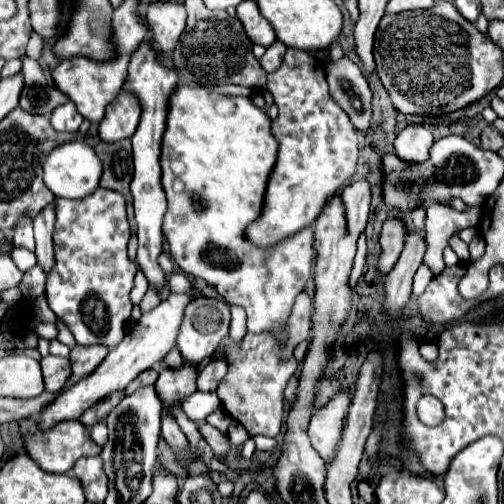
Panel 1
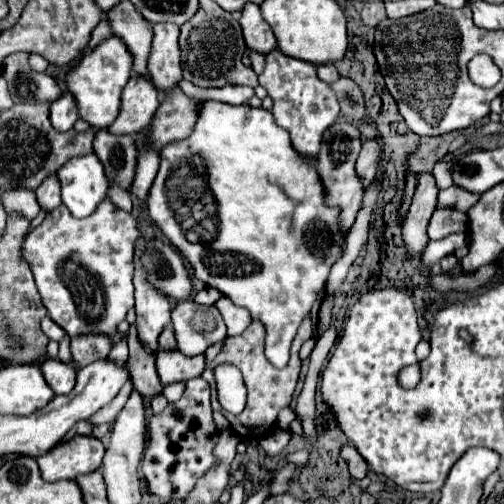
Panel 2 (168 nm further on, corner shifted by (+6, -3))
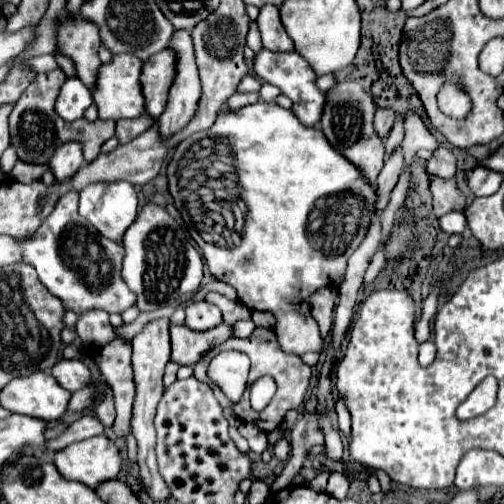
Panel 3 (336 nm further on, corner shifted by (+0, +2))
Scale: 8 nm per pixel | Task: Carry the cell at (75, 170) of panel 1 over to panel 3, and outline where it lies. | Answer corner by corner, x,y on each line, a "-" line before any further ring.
95,182
79,192
79,214
111,240
121,240
127,226
135,222
137,204
137,194
129,182

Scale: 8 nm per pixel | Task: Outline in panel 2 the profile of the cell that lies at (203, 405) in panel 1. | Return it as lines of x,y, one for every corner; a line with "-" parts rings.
175,382
168,385
163,385
163,395
169,402
180,399
185,389
185,382

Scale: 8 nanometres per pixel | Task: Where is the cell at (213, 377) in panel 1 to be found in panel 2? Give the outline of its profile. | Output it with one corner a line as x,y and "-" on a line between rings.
201,377
191,379
179,401
167,403
161,413
153,413
149,419
149,437
141,459
141,471
149,481
151,493
165,501
185,501
195,483
217,465
213,447
217,445
219,433
209,397
209,385

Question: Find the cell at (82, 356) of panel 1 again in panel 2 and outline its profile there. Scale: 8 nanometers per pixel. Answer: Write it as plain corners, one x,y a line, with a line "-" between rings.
77,335
71,339
73,363
77,363
77,369
81,369
81,365
85,367
97,359
105,359
111,347
113,343
109,335

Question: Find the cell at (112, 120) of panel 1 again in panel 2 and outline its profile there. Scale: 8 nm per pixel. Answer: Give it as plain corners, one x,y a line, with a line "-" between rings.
133,73
123,89
119,117
109,127
109,131
115,135
135,135
139,131
145,131
151,125
157,107
159,93
155,85
147,77

